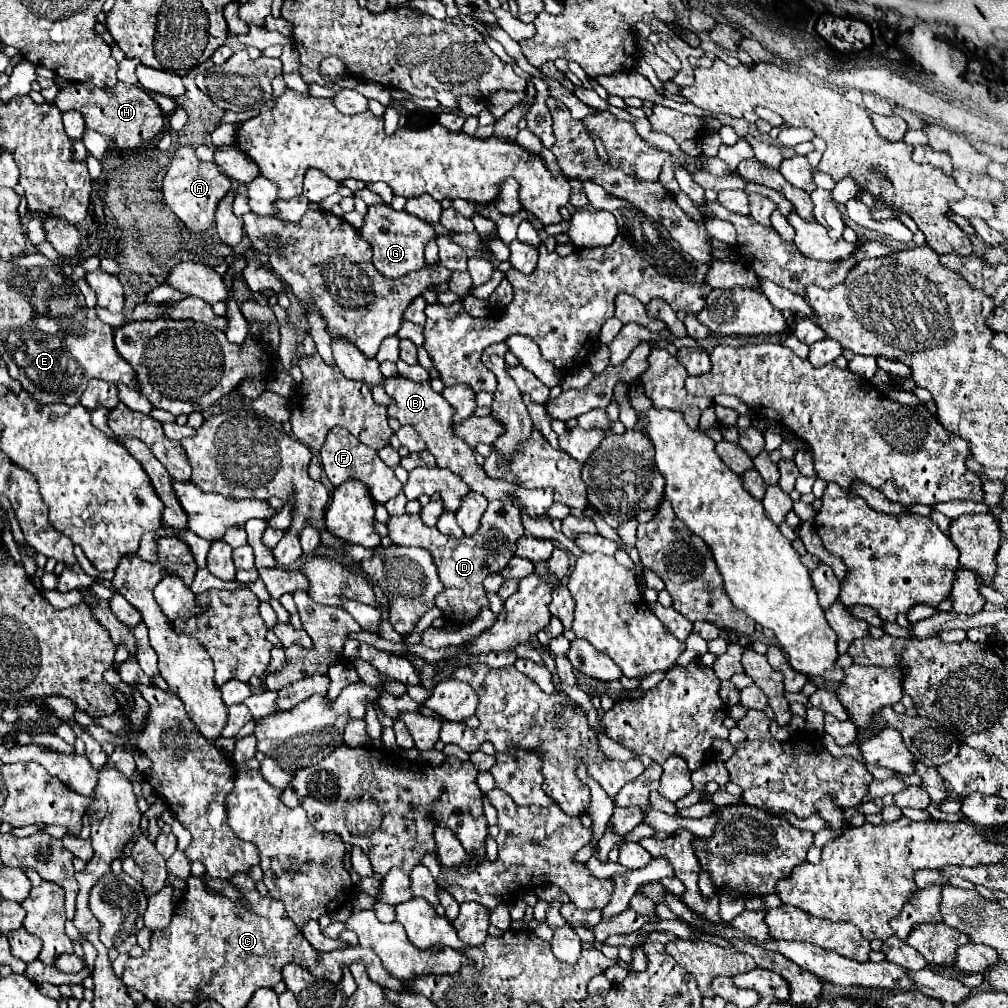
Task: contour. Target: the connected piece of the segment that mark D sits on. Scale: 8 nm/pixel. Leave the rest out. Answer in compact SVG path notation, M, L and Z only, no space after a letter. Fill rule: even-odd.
M491 501L483 515L479 531L473 537L455 539L455 537L441 535L437 531L437 527L425 527L425 523L421 523L419 515L409 515L409 513L391 517L387 527L389 527L389 537L393 539L395 545L423 547L431 553L439 579L445 587L435 597L435 607L443 611L443 617L449 625L469 625L479 615L481 607L489 605L485 589L483 589L483 579L493 571L503 571L503 567L513 557L513 547L515 547L517 539L525 531L519 509L509 501L507 503Z

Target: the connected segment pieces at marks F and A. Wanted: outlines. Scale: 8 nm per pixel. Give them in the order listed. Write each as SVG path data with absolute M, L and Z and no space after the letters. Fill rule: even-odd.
M333 427L329 433L327 433L327 441L325 445L321 447L319 451L319 457L321 457L321 465L323 465L323 471L327 475L327 479L337 487L341 485L343 481L347 479L359 479L367 485L371 497L377 501L377 503L387 503L389 499L393 499L395 495L401 493L401 481L395 477L393 469L387 467L375 449L371 447L365 447L357 437L353 437L349 431L345 431L343 427Z
M181 145L167 169L167 175L163 179L163 197L165 203L171 207L171 211L191 229L191 231L205 231L213 225L213 215L217 209L217 203L227 195L231 189L231 179L219 171L215 163L199 161L195 155L193 145Z

